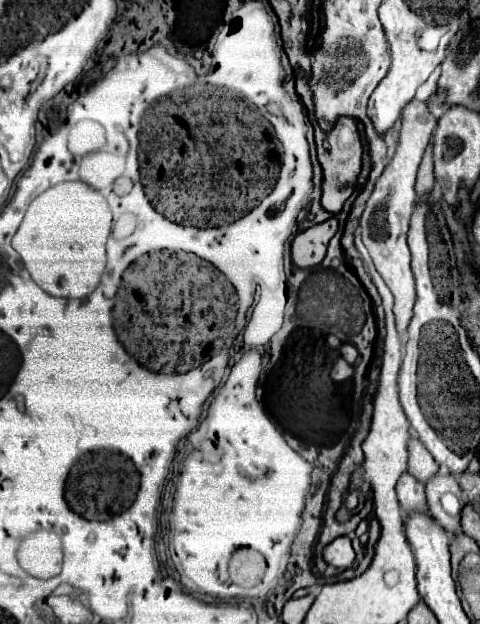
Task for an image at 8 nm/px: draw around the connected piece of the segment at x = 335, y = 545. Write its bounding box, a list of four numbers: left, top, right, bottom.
[323,536,355,568]

